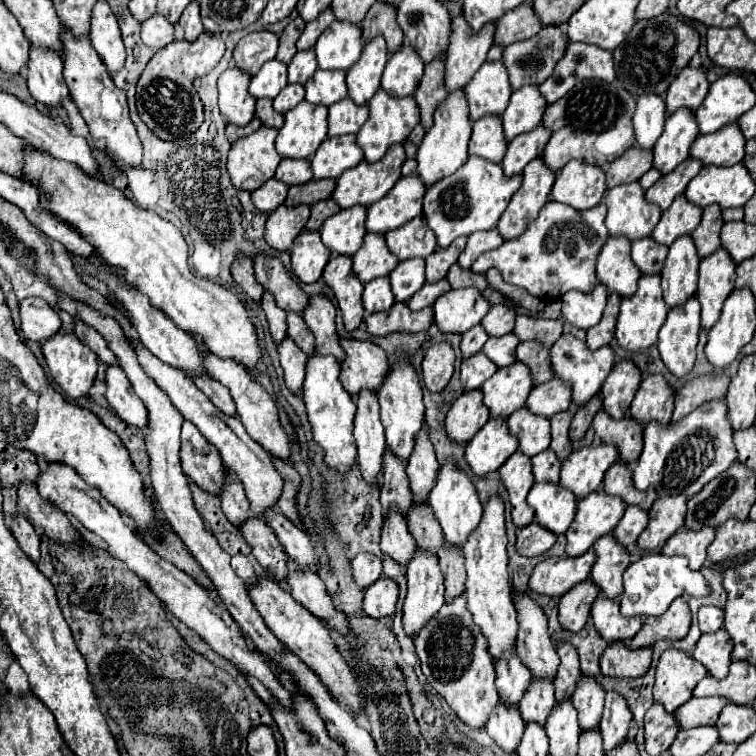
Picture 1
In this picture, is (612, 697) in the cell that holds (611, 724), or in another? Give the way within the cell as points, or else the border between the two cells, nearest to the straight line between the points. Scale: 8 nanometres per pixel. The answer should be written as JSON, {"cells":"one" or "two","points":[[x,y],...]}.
{"cells":"one","points":[[618,708]]}

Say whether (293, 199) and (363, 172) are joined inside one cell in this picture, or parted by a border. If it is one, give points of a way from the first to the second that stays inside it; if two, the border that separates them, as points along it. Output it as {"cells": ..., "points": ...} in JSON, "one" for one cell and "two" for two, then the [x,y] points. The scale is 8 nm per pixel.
{"cells":"two","points":[[332,198],[332,193],[334,193],[334,189],[336,188],[337,180]]}

